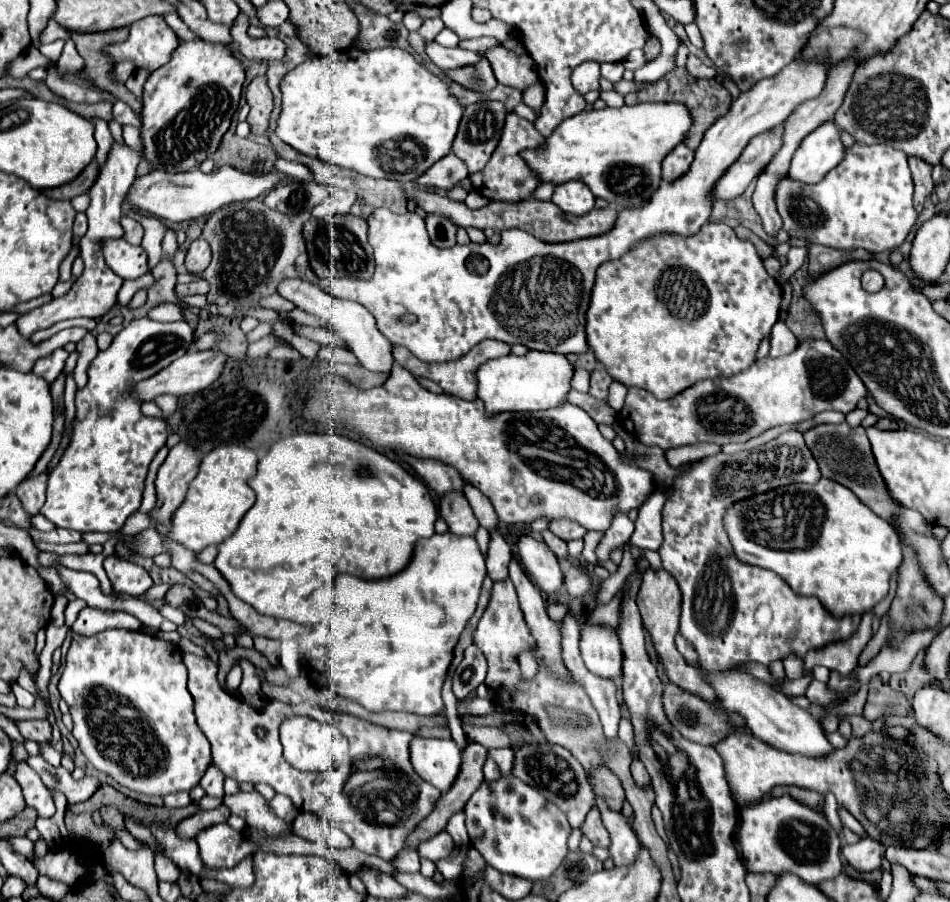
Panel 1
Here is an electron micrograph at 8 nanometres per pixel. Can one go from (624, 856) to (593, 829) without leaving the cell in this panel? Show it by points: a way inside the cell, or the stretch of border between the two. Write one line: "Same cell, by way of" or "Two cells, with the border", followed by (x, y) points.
Two cells, with the border (595, 807), (598, 807), (598, 810), (601, 814), (602, 822), (604, 823), (606, 830), (608, 830), (609, 832), (611, 838), (611, 844), (609, 849)

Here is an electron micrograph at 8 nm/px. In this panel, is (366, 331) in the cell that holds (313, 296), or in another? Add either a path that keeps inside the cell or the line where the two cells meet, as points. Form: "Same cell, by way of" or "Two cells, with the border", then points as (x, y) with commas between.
Same cell, by way of (342, 316)

